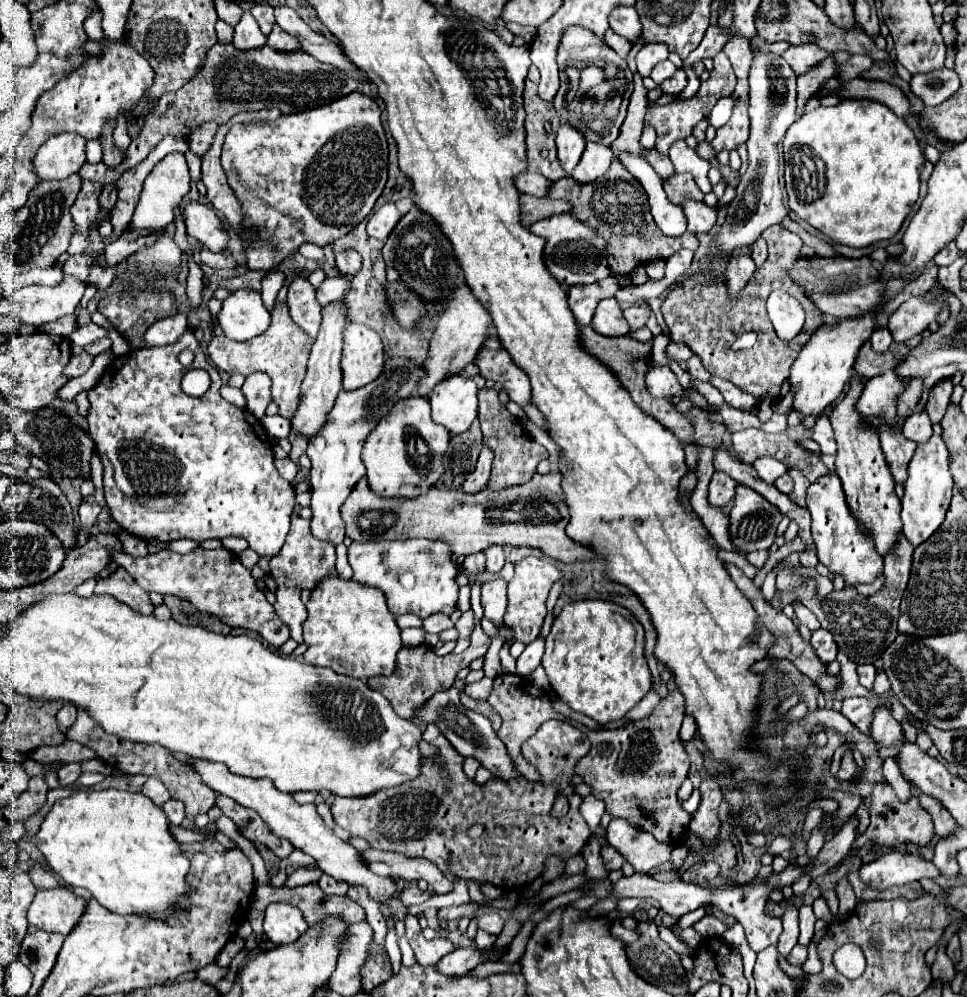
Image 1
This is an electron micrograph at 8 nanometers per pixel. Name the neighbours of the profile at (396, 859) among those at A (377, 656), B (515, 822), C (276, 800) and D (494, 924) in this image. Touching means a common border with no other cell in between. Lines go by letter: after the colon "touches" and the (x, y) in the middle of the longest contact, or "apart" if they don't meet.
A: apart
B: touches (410, 856)
C: touches (374, 871)
D: apart

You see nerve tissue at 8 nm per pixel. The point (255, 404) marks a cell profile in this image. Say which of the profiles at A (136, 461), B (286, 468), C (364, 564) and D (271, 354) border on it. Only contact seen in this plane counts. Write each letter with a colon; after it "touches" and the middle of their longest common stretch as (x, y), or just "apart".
A: touches (253, 414)
B: apart
C: apart
D: touches (270, 380)

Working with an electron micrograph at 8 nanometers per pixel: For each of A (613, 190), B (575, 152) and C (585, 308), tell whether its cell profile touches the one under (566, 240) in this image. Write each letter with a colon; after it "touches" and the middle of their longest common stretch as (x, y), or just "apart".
A: touches (599, 235)
B: apart
C: touches (589, 283)

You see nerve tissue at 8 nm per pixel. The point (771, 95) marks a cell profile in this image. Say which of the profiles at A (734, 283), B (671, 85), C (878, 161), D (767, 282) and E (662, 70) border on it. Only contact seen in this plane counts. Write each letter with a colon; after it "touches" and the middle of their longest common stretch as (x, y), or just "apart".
A: touches (743, 249)
B: apart
C: touches (789, 128)
D: touches (769, 226)
E: apart

